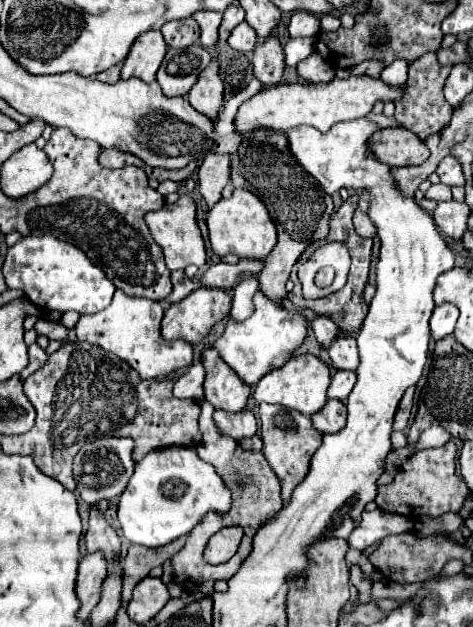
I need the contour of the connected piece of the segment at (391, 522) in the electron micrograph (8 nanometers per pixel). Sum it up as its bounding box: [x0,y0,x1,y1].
[350,509,414,551]

